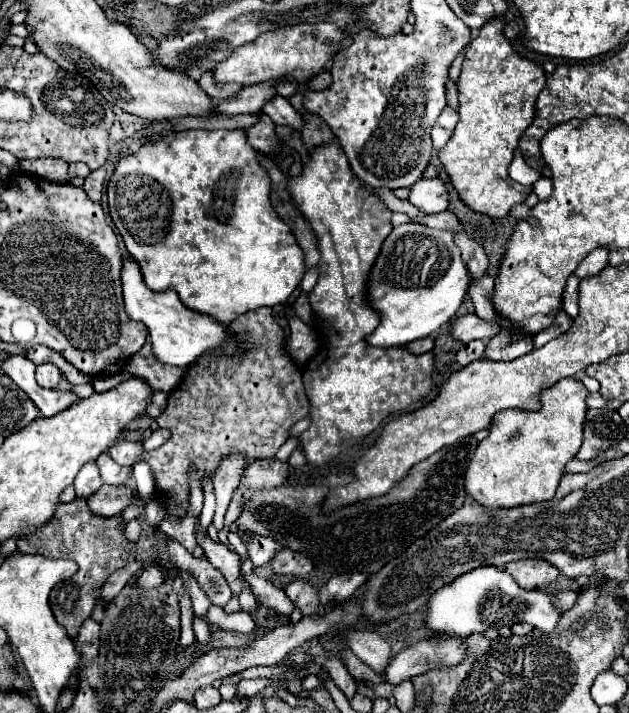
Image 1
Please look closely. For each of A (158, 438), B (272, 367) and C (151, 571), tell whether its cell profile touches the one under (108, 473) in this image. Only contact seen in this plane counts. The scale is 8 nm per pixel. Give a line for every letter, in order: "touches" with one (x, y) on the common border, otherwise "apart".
A: apart
B: touches (116, 461)
C: apart

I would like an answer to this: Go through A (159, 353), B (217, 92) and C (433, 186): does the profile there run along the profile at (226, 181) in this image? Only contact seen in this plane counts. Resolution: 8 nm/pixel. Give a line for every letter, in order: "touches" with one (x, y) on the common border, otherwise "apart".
A: touches (177, 295)
B: apart
C: apart

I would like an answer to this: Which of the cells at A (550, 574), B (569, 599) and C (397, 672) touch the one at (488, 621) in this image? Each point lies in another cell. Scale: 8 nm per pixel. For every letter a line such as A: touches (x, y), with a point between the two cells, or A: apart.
A: touches (518, 583)
B: touches (557, 604)
C: touches (452, 634)

